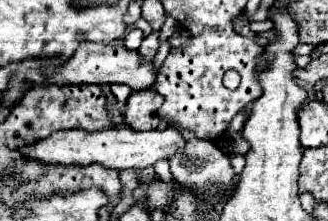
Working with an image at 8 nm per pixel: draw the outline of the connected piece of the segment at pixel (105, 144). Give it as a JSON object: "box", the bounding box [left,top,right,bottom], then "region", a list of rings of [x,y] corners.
{"box":[21,127,187,169],"region":[[[131,127],[121,129],[103,129],[103,131],[83,131],[83,129],[69,129],[69,131],[57,131],[51,133],[47,139],[37,141],[31,147],[23,147],[21,153],[39,159],[43,163],[65,163],[65,165],[89,165],[89,163],[101,163],[103,167],[111,169],[141,169],[151,167],[161,159],[167,159],[175,155],[179,149],[183,149],[187,141],[183,141],[183,135],[175,127],[165,129],[151,129],[151,131],[135,131]]]}

